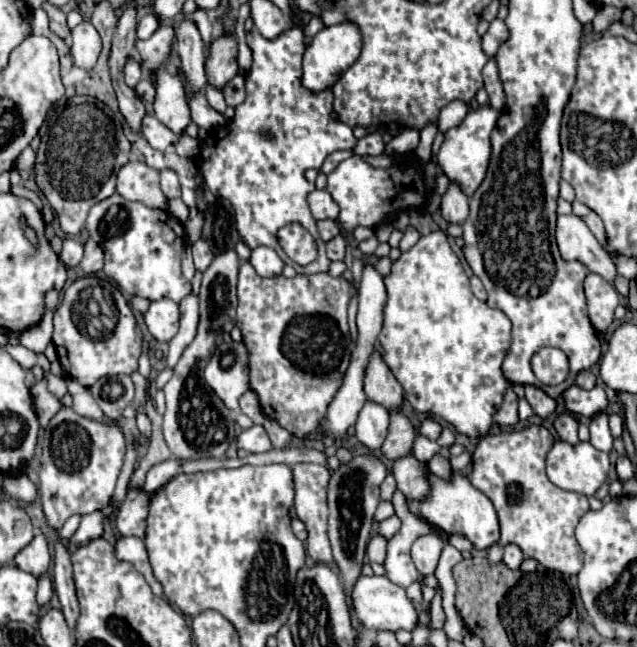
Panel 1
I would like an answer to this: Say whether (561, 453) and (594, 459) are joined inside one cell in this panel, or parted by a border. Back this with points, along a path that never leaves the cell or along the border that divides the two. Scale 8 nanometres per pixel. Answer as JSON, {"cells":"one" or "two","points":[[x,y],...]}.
{"cells":"one","points":[[570,454],[579,460]]}

